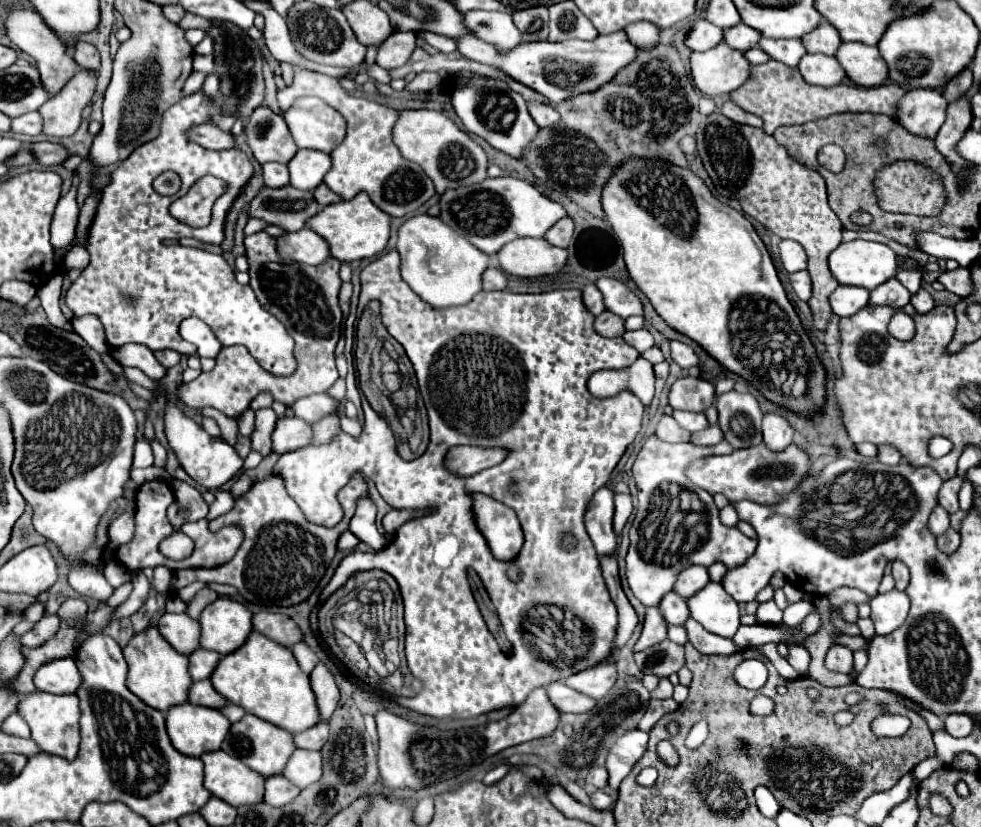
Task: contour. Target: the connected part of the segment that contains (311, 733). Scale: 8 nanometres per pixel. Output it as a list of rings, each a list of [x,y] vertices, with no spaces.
[[[318,723],[318,725],[314,725],[314,727],[294,735],[296,747],[300,747],[300,749],[312,749],[312,751],[322,749],[326,739],[328,739],[328,723]]]

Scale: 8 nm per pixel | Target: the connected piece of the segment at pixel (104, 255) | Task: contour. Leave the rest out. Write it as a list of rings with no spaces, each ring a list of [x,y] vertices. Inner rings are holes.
[[[202,93],[180,99],[162,115],[160,135],[138,147],[112,173],[112,183],[102,191],[102,201],[88,233],[86,247],[92,257],[90,265],[68,289],[66,305],[76,317],[88,313],[98,315],[106,329],[106,341],[112,347],[120,347],[124,343],[142,343],[152,351],[168,347],[186,355],[192,355],[196,347],[180,337],[178,325],[186,317],[198,317],[214,331],[222,347],[236,343],[246,345],[252,357],[266,371],[274,375],[290,375],[296,369],[292,337],[274,315],[262,309],[250,285],[236,283],[234,269],[224,261],[224,257],[203,249],[162,243],[168,239],[194,237],[218,245],[224,239],[222,229],[226,211],[252,175],[252,163],[246,153],[210,151],[186,139],[188,127],[206,123],[216,113],[220,113],[220,99],[212,101]],[[168,169],[179,175],[182,187],[176,195],[162,197],[154,193],[152,181],[156,175]],[[202,175],[214,175],[226,181],[228,187],[214,205],[210,225],[204,229],[192,229],[176,221],[168,213],[168,205],[182,197]]]

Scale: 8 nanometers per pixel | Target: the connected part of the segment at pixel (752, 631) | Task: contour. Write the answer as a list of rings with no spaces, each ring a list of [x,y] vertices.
[[[752,625],[740,627],[738,633],[732,637],[740,647],[748,645],[764,645],[764,643],[798,643],[802,645],[810,635],[806,635],[800,627],[766,627],[766,625]]]

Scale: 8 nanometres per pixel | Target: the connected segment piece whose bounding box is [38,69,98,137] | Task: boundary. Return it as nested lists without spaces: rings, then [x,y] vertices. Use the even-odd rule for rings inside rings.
[[[78,69],[78,73],[62,87],[62,91],[48,99],[40,109],[38,113],[42,115],[42,133],[48,135],[48,137],[72,137],[76,133],[76,129],[80,127],[80,115],[82,115],[82,109],[90,103],[92,95],[94,95],[94,89],[96,89],[96,79],[98,79],[98,71],[84,71],[84,69]]]

